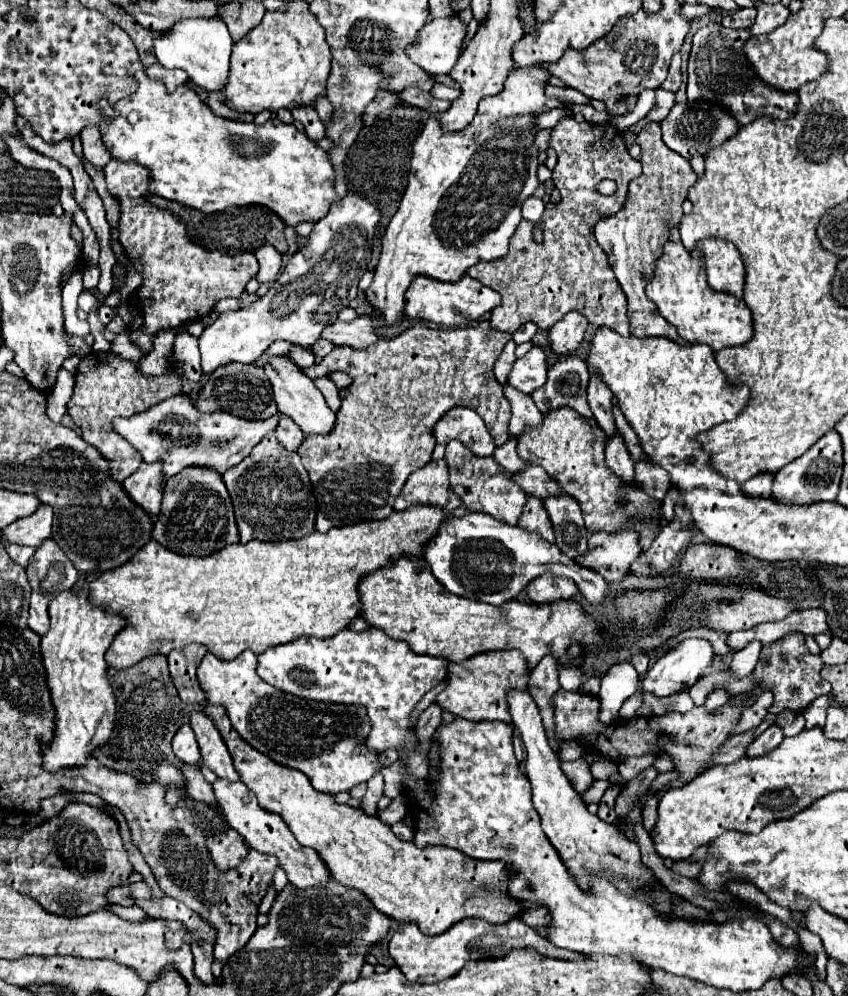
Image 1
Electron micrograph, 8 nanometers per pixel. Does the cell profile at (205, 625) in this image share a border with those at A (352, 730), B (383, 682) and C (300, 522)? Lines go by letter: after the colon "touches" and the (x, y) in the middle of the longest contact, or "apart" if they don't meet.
A: touches (234, 657)
B: touches (304, 636)
C: touches (276, 540)

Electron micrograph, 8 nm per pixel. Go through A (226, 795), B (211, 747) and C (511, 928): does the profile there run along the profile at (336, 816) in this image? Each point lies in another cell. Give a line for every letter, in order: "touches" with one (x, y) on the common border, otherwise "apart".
A: touches (288, 827)
B: touches (222, 742)
C: touches (455, 922)

